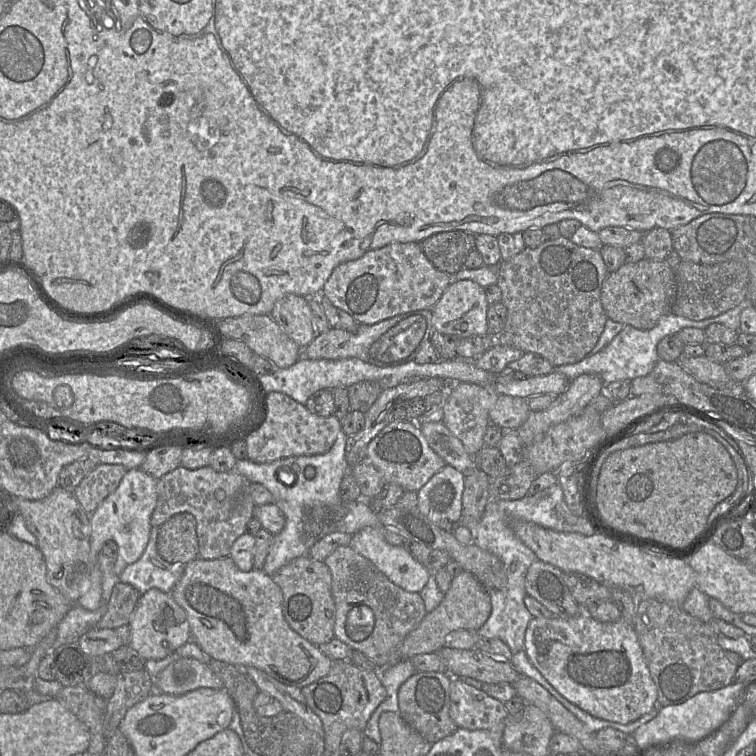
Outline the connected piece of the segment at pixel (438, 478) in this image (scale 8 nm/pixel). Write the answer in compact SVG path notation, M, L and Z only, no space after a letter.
M446 464L439 472L417 491L418 511L432 523L442 520L457 523L462 518L462 496L464 491L464 474L453 466Z

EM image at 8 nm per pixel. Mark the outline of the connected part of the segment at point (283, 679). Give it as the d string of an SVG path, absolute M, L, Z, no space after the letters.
M230 556L213 560L198 557L187 563L170 594L187 613L190 640L194 641L207 657L214 660L234 666L255 667L279 682L297 688L303 688L326 676L335 662L290 628L283 615L282 590L272 576L263 570L243 572Z

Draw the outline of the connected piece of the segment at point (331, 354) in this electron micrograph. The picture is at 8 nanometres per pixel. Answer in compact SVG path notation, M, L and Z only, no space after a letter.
M432 309L416 310L376 324L360 324L354 331L331 328L318 334L302 349L302 357L311 360L358 358L379 367L398 366L413 361L424 343L429 341L433 331Z

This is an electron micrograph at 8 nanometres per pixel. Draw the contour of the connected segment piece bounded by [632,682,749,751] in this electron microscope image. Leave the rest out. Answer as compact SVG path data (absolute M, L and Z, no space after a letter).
M732 682L717 690L703 691L678 703L661 707L657 715L638 727L632 736L639 749L669 742L699 742L718 732L719 727L730 717L735 706L742 700L748 683Z

